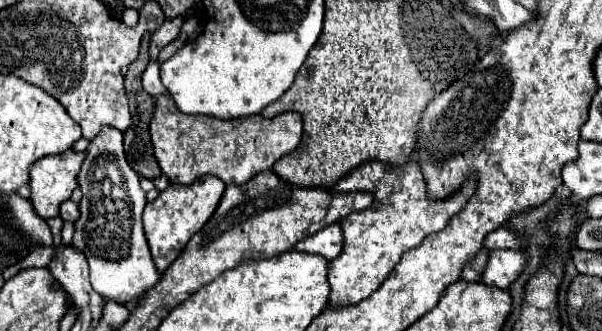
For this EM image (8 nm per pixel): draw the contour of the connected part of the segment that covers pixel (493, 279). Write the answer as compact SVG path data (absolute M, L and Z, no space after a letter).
M494 250L486 262L482 282L488 286L508 288L524 270L526 258L518 250Z

